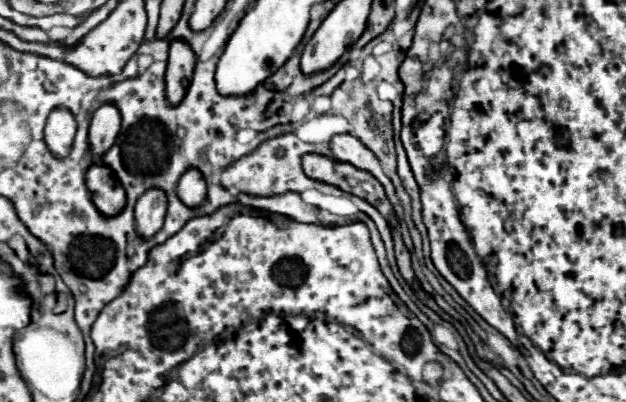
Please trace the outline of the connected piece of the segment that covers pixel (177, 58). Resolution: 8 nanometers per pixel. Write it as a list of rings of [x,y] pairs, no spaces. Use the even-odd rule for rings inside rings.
[[[184,40],[170,42],[170,56],[168,56],[168,70],[166,70],[166,94],[172,104],[178,104],[184,98],[196,60],[198,58],[188,42]]]

